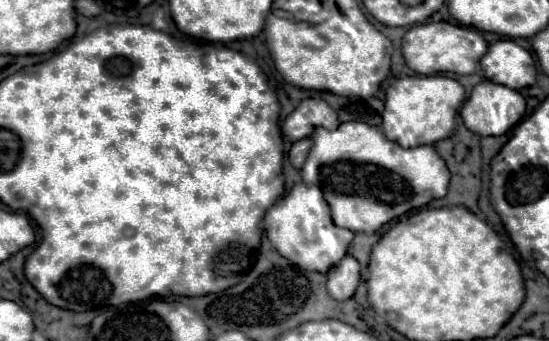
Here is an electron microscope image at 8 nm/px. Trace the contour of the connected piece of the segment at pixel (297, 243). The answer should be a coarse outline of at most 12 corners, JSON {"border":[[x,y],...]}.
{"border":[[292,187],[266,211],[272,247],[326,273],[352,231],[332,223],[318,187]]}

